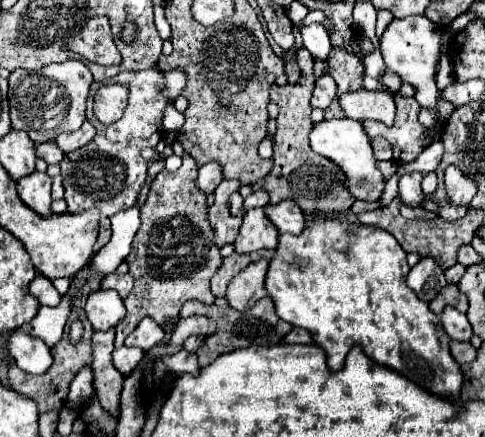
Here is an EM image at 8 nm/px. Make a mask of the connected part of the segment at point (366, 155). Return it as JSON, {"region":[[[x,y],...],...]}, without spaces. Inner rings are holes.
{"region":[[[324,119],[322,123],[314,123],[310,131],[310,145],[314,153],[332,159],[348,177],[348,189],[356,199],[362,201],[378,201],[384,189],[384,177],[376,167],[376,157],[370,147],[370,139],[362,129],[360,121],[354,119]]]}

